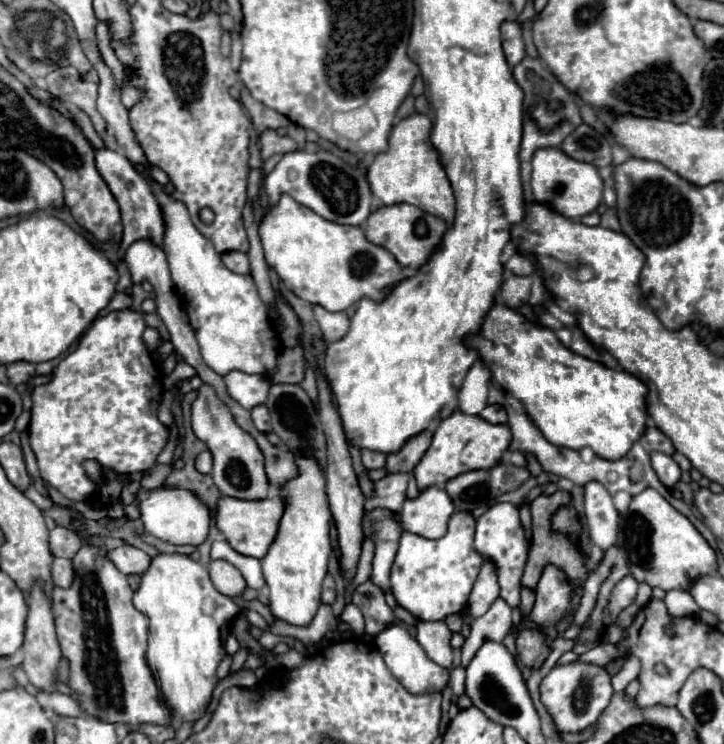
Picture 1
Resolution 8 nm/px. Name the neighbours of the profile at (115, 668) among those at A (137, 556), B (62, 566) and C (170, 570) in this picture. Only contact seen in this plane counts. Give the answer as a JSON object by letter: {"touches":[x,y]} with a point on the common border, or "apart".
{"A":{"touches":[115,565]},"B":{"touches":[73,577]},"C":{"touches":[146,658]}}

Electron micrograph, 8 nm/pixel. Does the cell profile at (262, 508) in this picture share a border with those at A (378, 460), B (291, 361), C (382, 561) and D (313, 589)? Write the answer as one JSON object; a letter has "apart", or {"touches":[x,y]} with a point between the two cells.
{"A":"apart","B":"apart","C":"apart","D":{"touches":[278,524]}}

